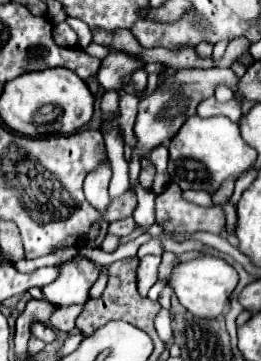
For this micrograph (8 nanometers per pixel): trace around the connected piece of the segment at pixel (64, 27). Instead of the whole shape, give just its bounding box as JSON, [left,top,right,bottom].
[53,22,79,46]

